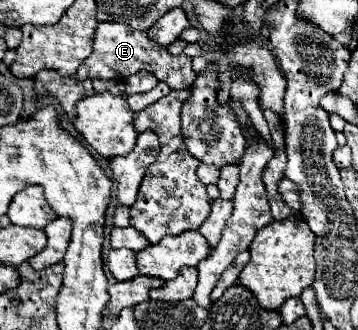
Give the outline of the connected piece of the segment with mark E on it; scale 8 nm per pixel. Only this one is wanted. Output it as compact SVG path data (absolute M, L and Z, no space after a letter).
M98 23L96 35L94 35L94 51L92 55L80 65L76 71L76 79L126 79L138 71L150 71L154 73L162 83L168 83L172 89L190 89L196 73L192 69L192 57L180 53L170 55L170 51L162 45L154 45L154 41L148 37L146 31L134 31L130 25L124 23Z

